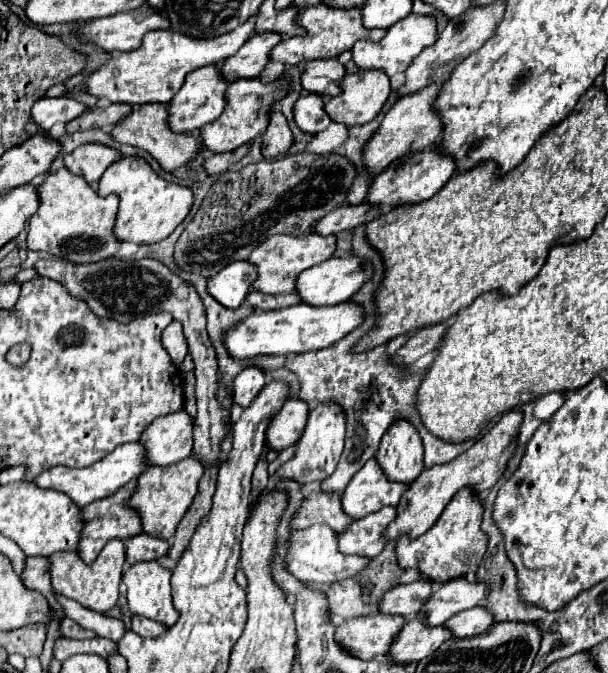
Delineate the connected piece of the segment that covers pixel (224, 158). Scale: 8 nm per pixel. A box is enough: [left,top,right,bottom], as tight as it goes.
[204,144,250,176]

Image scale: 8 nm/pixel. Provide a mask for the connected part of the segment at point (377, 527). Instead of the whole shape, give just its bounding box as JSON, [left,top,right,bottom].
[338,506,396,556]

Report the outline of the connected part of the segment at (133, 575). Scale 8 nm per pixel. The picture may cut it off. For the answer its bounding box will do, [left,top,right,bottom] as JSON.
[122,562,180,626]

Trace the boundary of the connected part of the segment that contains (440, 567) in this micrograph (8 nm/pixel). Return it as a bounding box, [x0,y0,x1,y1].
[396,488,488,582]

